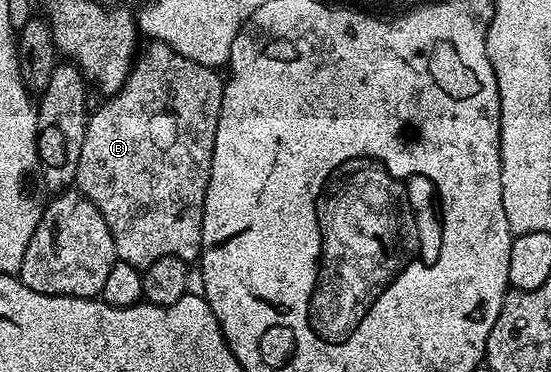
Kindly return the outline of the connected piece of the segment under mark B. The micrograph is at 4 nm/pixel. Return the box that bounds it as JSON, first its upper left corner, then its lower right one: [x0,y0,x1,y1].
[75,40,225,268]

